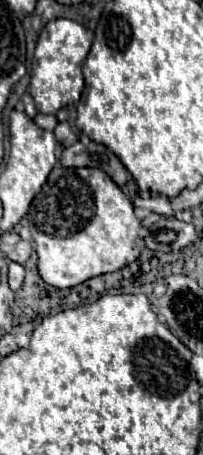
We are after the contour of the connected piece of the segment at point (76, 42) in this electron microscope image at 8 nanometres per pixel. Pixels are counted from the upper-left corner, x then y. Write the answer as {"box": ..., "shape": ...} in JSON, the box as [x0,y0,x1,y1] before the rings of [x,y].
{"box":[28,19,92,115],"shape":[[[54,19],[42,29],[32,61],[32,79],[28,87],[28,93],[32,95],[38,113],[56,115],[62,107],[80,101],[84,89],[82,63],[90,51],[92,39],[92,31],[70,19]]]}

